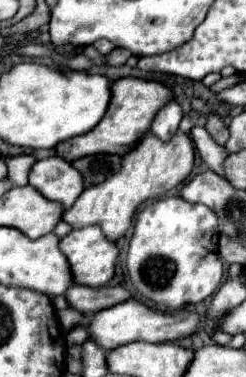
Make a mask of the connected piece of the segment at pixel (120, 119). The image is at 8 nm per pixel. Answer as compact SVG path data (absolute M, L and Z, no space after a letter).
M119 78L111 84L111 102L107 108L107 114L103 116L103 120L89 130L87 134L69 138L61 144L57 144L57 156L61 156L63 160L75 162L83 156L91 156L91 154L125 154L129 152L149 130L151 120L155 116L155 112L169 100L171 90L165 88L161 82L153 82L153 80L143 80L143 78Z

